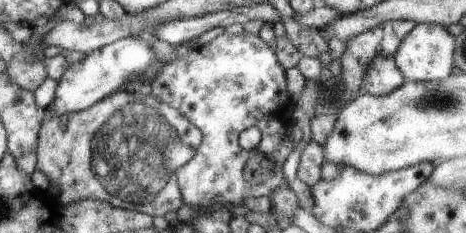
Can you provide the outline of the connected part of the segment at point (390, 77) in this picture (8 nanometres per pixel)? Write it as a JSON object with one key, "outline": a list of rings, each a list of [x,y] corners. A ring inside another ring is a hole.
{"outline":[[[376,56],[364,71],[363,92],[384,95],[399,88],[405,79],[393,57]]]}

